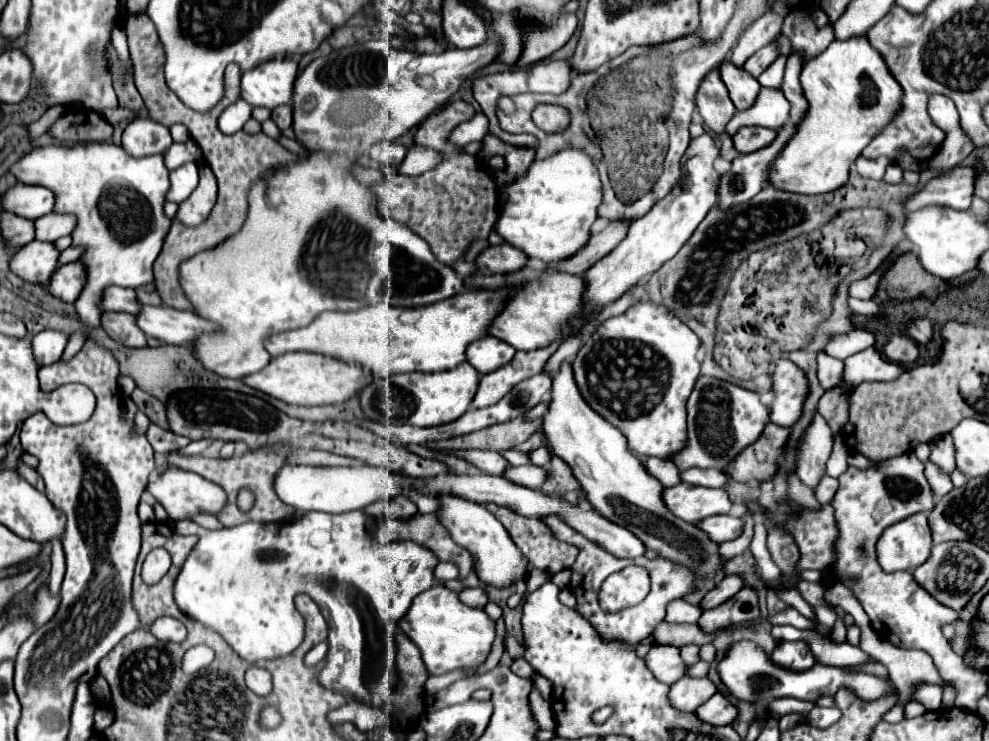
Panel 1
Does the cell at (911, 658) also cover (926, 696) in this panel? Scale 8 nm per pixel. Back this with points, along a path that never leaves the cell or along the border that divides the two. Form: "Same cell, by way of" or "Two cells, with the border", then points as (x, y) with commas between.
Two cells, with the border (906, 696), (911, 692), (911, 688), (917, 685), (917, 682), (939, 685), (943, 689), (941, 707)

